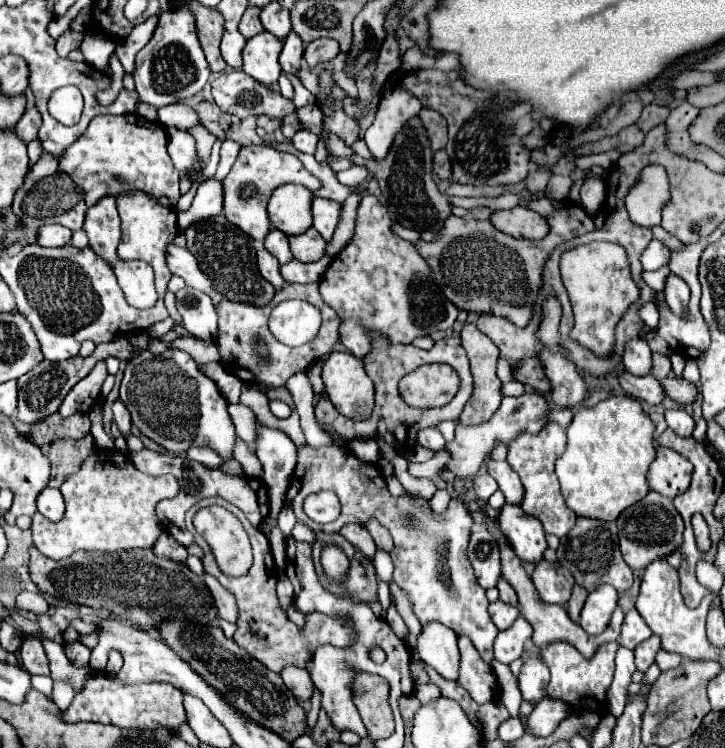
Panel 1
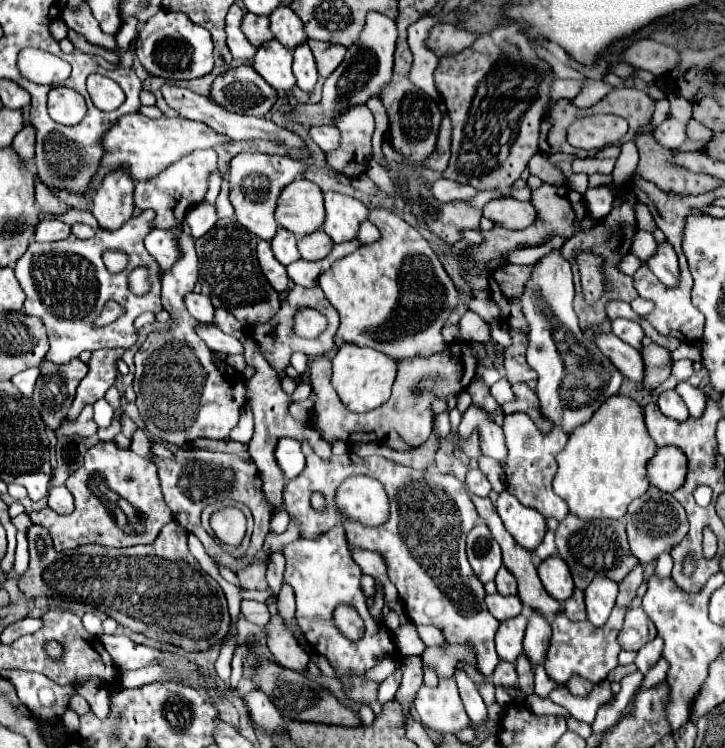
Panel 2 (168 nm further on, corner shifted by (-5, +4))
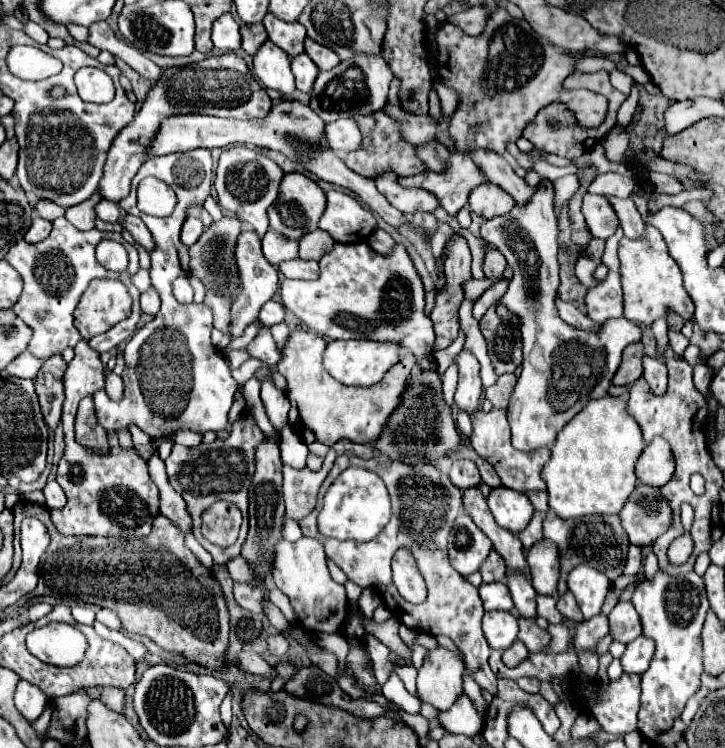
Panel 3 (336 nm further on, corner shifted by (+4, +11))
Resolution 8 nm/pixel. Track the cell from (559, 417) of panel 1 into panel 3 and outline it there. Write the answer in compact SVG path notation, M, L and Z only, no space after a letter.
M501 374L499 380L491 388L485 390L485 398L491 400L491 404L495 408L506 409L509 404L511 392L513 392L515 387L515 380L517 380L515 374Z

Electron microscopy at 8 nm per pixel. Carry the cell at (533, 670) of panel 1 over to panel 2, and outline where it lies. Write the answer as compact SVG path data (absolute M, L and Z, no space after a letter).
M538 611L528 613L528 627L526 627L526 637L524 637L524 653L528 659L536 663L544 663L546 651L550 645L550 623L544 615Z

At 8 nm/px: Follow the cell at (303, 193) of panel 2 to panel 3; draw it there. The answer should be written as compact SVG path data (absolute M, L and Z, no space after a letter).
M287 172L281 180L277 200L269 206L269 228L291 240L299 240L303 234L317 228L317 222L325 212L325 206L325 192L309 176L305 176L303 172Z

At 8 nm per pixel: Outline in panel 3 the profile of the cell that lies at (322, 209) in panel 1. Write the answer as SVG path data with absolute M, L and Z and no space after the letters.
M327 190L327 208L319 220L319 228L329 232L335 242L365 242L375 226L373 212L355 196Z

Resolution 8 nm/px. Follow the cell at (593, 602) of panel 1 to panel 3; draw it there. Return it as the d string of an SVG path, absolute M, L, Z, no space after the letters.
M577 566L569 572L567 586L573 592L583 616L593 618L601 612L601 606L603 606L603 600L607 596L611 582L605 574L597 572L595 568Z

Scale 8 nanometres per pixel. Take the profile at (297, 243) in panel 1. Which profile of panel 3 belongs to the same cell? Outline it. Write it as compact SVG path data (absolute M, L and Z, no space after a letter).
M313 230L307 232L301 240L299 240L299 256L303 260L321 260L323 254L327 254L333 248L335 240L325 234L325 230Z

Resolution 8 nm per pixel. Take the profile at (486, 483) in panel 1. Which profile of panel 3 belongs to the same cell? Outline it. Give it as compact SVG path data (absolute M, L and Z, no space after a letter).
M457 460L457 462L453 462L453 468L451 468L449 478L461 490L475 488L481 482L479 470L477 470L475 462L471 462L471 460Z

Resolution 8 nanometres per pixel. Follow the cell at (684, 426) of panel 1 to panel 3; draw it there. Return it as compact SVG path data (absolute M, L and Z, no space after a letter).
M645 356L643 358L643 378L647 380L647 384L651 386L655 396L665 394L667 390L667 366L663 360L653 358L653 356Z

